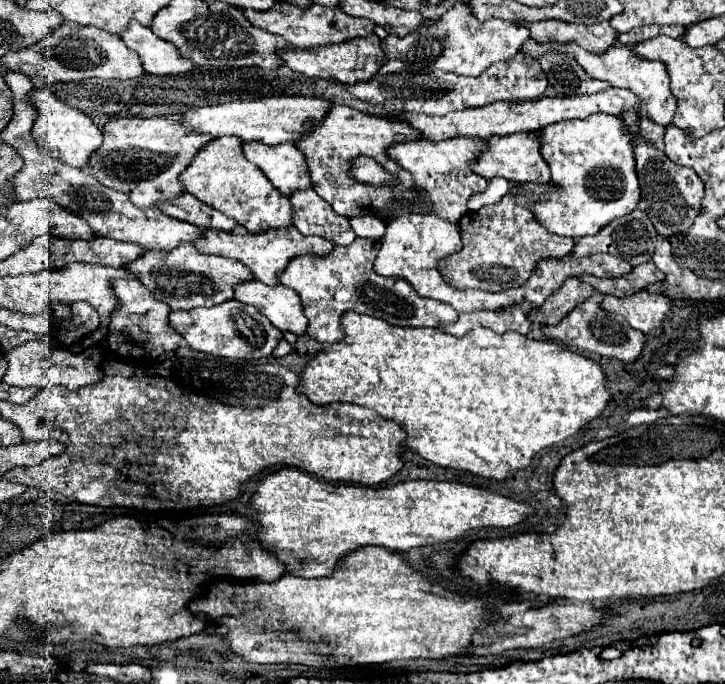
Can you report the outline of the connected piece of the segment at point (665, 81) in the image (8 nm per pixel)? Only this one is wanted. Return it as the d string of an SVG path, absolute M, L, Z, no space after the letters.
M527 40L521 48L523 54L529 54L531 58L539 58L547 52L563 52L563 54L573 54L575 60L579 62L579 66L597 80L607 80L609 84L613 84L615 88L625 88L631 90L639 104L643 104L643 114L647 118L651 118L653 122L661 124L661 126L669 126L675 114L675 96L669 90L669 76L665 70L663 62L649 62L649 60L641 60L635 58L631 54L629 46L615 46L615 48L607 48L607 52L603 52L603 56L595 56L595 52L587 52L583 46L569 42L569 44L555 44L555 42L535 42L535 40Z

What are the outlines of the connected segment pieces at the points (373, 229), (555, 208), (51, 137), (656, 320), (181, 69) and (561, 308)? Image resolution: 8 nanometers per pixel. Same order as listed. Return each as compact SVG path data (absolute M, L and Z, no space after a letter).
M355 216L351 218L353 232L363 238L381 238L385 232L385 222L375 216Z
M595 114L585 120L563 120L541 128L537 136L541 154L551 168L551 178L563 190L543 198L541 204L531 204L518 183L511 183L509 192L519 204L527 204L549 232L571 238L591 236L613 218L635 210L641 192L635 174L631 136L623 132L619 118Z
M41 88L41 90L31 90L27 94L27 100L33 102L31 106L35 108L37 112L37 118L33 122L33 138L39 142L39 146L51 154L53 158L59 158L71 166L77 166L77 168L83 168L89 160L89 156L101 146L101 130L97 128L97 124L93 124L93 120L69 106L67 102L63 102L55 92L51 92L49 88Z
M647 290L625 298L603 296L601 304L607 312L623 316L643 334L661 334L661 322L669 312L669 298L663 294L649 294Z
M131 22L119 34L119 38L123 38L123 44L127 44L127 48L139 54L143 70L149 74L175 76L175 74L185 74L187 70L193 68L191 60L183 58L173 44L155 36L147 26Z
M567 278L563 282L563 288L559 288L555 294L551 294L543 306L533 308L527 316L531 322L539 324L559 324L559 320L571 312L577 304L587 300L591 296L593 288L579 278Z

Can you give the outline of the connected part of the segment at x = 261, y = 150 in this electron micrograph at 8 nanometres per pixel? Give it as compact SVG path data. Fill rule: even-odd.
M247 142L243 144L243 154L249 162L265 172L265 176L273 182L273 186L289 196L293 190L311 188L311 178L307 172L305 156L295 148L295 144L259 144Z

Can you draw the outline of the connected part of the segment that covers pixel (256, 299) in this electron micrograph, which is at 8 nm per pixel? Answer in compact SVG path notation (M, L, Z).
M249 280L235 286L235 300L255 306L263 316L269 318L273 326L283 332L289 330L301 336L307 330L299 294L283 284L267 286L259 280Z

